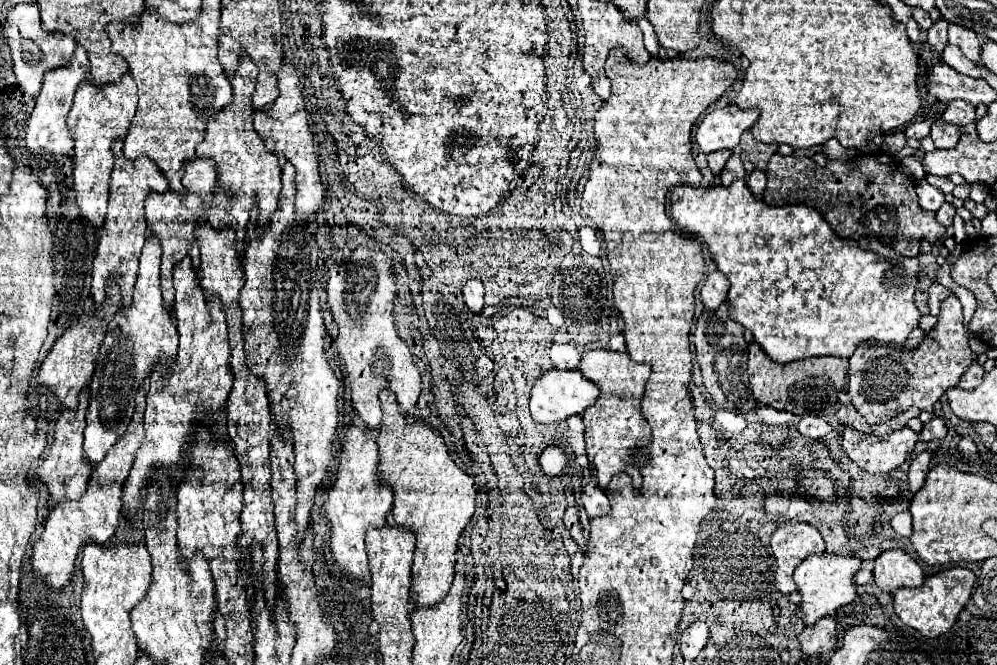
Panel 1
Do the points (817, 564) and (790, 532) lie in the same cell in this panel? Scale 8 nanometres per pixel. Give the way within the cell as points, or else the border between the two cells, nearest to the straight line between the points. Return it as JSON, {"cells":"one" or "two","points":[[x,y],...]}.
{"cells":"two","points":[[797,591],[797,585],[794,581],[793,576],[794,571],[802,564],[802,561],[804,561],[806,557],[813,555]]}

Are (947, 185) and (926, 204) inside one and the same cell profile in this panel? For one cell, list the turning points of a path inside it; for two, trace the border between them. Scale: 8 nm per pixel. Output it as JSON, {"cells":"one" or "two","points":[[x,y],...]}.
{"cells":"two","points":[[925,180],[928,181],[930,185],[933,185],[934,187],[940,189],[940,191],[942,191],[942,193],[945,194]]}

